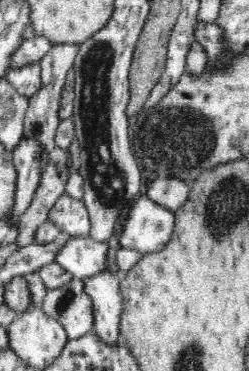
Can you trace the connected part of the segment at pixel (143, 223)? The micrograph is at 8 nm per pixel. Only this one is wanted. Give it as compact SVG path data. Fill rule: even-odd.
M141 195L128 212L119 244L142 254L157 252L170 241L173 229L174 212Z

